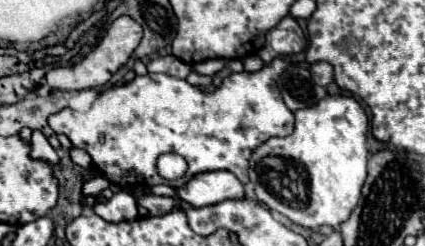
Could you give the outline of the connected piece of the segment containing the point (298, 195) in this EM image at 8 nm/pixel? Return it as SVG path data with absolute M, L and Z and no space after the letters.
M326 96L324 100L320 100L320 104L316 104L314 108L304 108L300 112L294 112L294 132L290 136L284 138L270 138L266 140L260 148L256 148L256 152L250 158L250 180L256 186L256 198L258 202L266 204L270 210L276 210L280 214L284 214L286 218L290 218L292 222L304 226L304 228L318 228L318 226L338 226L342 222L346 222L352 214L352 210L356 208L358 200L360 200L360 188L366 180L366 160L368 160L368 148L366 148L366 132L368 132L368 118L366 112L362 110L362 106L352 98L352 96Z

